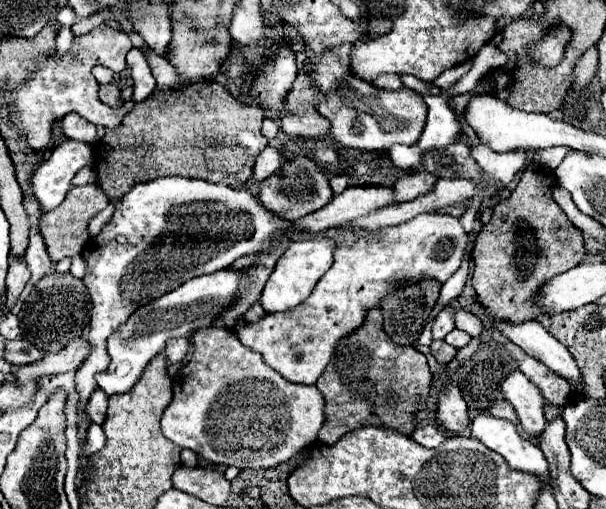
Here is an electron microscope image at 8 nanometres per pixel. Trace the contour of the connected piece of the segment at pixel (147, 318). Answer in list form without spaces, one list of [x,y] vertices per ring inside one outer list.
[[[222,269],[210,275],[200,275],[180,285],[176,291],[170,291],[168,295],[162,295],[160,299],[152,301],[148,307],[140,307],[140,311],[134,311],[128,323],[124,323],[120,331],[116,331],[116,335],[108,337],[108,353],[112,357],[112,363],[104,373],[96,375],[98,387],[108,397],[124,393],[128,391],[128,387],[134,387],[144,367],[150,363],[154,355],[158,355],[164,349],[164,343],[168,339],[188,337],[192,331],[208,327],[236,301],[242,275],[244,275],[242,269],[240,271]]]

